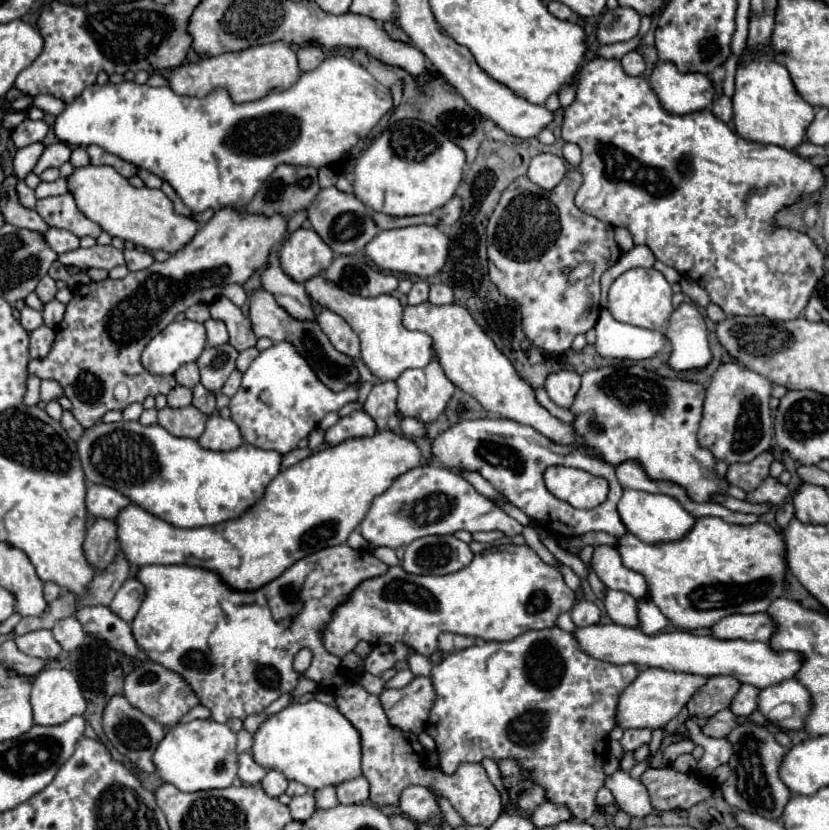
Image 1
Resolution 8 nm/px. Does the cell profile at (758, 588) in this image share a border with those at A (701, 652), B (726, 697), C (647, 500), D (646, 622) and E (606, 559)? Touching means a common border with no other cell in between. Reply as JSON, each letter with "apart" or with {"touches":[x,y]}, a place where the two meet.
{"A":{"touches":[686,630]},"B":"apart","C":{"touches":[666,541]},"D":{"touches":[659,610]},"E":{"touches":[634,570]}}

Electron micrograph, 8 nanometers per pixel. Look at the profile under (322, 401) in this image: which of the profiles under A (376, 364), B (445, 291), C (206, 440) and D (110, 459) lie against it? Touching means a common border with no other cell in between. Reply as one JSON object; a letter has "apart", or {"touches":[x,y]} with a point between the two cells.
{"A":"apart","B":"apart","C":{"touches":[238,428]},"D":{"touches":[263,448]}}

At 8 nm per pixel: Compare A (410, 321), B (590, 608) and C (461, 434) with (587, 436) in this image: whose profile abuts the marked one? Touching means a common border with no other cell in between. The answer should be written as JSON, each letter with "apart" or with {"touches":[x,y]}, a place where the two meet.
{"A":{"touches":[575,434]},"B":"apart","C":{"touches":[594,456]}}

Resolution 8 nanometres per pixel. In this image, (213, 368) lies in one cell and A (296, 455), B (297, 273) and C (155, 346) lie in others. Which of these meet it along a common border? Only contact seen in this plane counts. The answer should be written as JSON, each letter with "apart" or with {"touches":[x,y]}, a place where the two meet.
{"A":"apart","B":"apart","C":{"touches":[200,353]}}

